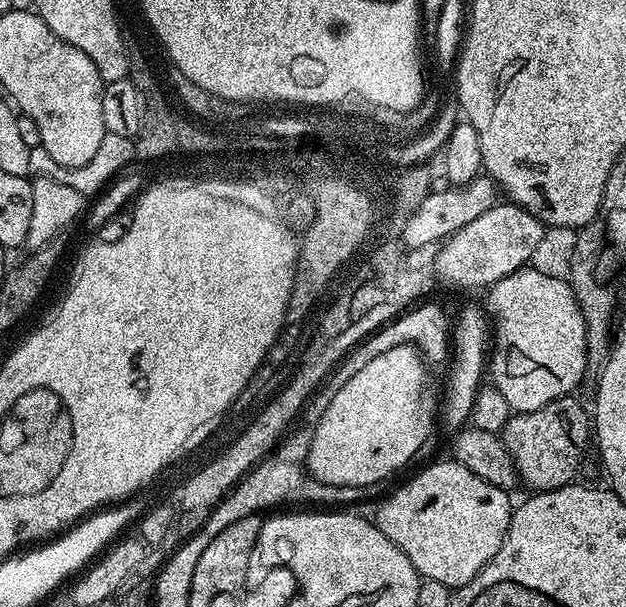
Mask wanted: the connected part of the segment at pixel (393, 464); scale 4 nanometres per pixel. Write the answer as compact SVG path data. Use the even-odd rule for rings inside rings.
M402 344L393 350L385 350L381 358L357 370L345 386L335 389L333 402L321 414L321 422L314 428L313 442L307 455L307 470L311 478L333 486L357 486L364 488L370 484L383 484L398 468L414 461L418 448L432 435L431 427L437 424L437 412L427 401L428 361L416 345Z

